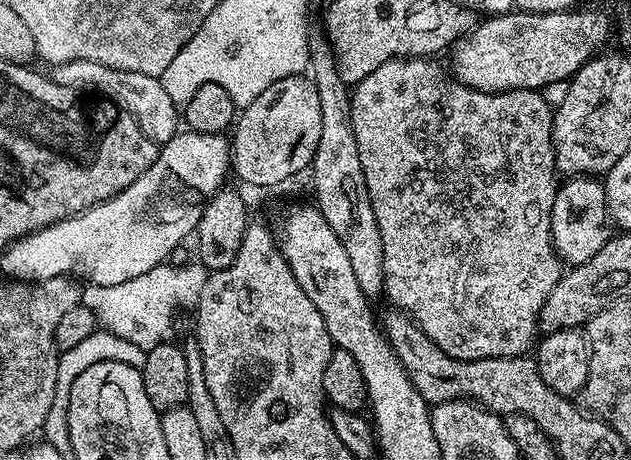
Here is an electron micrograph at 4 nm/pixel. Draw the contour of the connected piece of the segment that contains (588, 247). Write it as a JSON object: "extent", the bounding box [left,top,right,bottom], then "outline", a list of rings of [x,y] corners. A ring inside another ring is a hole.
{"extent":[551,176,613,265],"outline":[[[573,176],[558,185],[551,215],[551,244],[564,265],[589,262],[589,258],[593,258],[593,254],[597,254],[613,235],[603,183],[594,176]]]}

